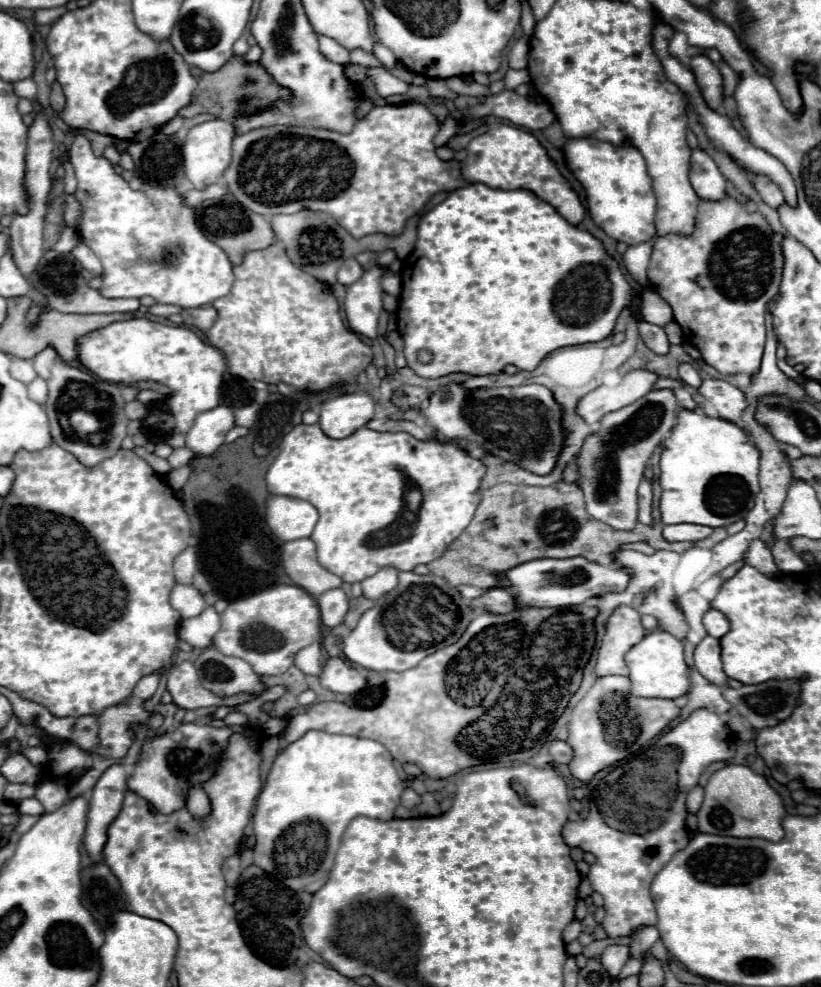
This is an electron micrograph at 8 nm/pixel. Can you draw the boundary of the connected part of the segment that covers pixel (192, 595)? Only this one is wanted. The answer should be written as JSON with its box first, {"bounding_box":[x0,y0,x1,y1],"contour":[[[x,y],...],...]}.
{"bounding_box":[170,585,206,619],"contour":[[[176,585],[170,593],[170,605],[182,615],[182,619],[196,617],[206,607],[204,597],[192,585]]]}

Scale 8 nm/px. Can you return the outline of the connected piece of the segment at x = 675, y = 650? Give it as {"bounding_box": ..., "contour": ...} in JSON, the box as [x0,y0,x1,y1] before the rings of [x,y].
{"bounding_box":[626,631,690,699],"contour":[[[666,631],[646,633],[644,639],[626,653],[626,665],[630,669],[632,695],[676,699],[690,689],[688,669],[684,663],[684,647],[682,647],[682,641],[676,639],[672,633],[666,633]]]}

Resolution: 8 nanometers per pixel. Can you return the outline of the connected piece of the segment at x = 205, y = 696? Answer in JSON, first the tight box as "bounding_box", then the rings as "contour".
{"bounding_box":[166,661,258,709],"contour":[[[182,661],[176,667],[168,669],[166,689],[172,695],[172,703],[180,709],[198,709],[198,707],[236,707],[256,699],[258,695],[252,693],[236,693],[230,697],[220,697],[202,687],[200,677],[190,661]]]}

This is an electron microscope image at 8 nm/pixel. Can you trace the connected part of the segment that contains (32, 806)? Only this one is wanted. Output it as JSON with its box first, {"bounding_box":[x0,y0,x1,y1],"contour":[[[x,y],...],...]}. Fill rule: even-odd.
{"bounding_box":[18,797,44,815],"contour":[[[30,797],[30,799],[22,799],[18,803],[18,811],[22,815],[42,815],[44,807],[42,807],[42,803],[36,797]]]}

